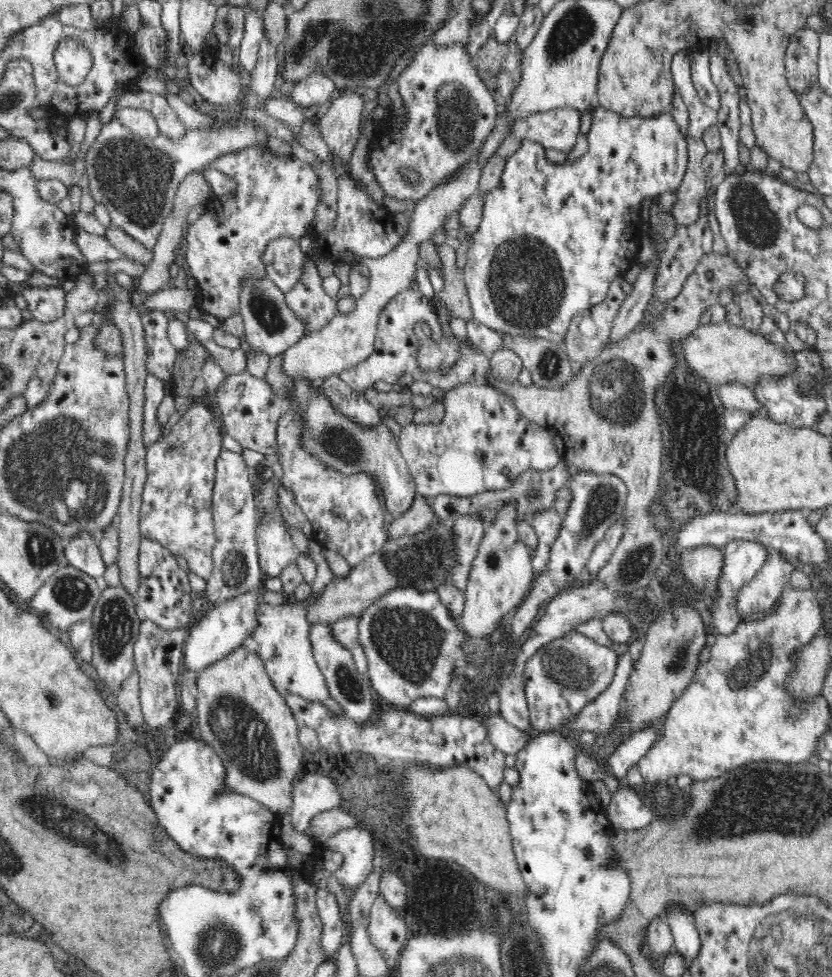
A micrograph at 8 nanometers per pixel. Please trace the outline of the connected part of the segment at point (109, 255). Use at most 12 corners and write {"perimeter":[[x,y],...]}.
{"perimeter":[[77,227],[75,238],[87,265],[125,256],[105,235]]}

